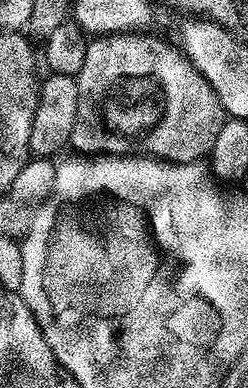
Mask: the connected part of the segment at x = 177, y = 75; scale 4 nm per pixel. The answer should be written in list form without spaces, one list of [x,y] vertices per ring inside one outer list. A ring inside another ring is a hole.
[[[116,31],[88,40],[85,59],[81,63],[81,71],[74,76],[77,83],[77,99],[75,100],[75,122],[70,144],[76,145],[79,148],[76,150],[83,155],[117,155],[126,150],[123,149],[126,145],[132,145],[135,148],[132,150],[142,151],[144,154],[155,156],[162,161],[196,161],[204,155],[210,154],[213,139],[217,139],[217,131],[221,131],[225,120],[223,107],[219,104],[213,87],[207,82],[205,75],[201,75],[201,71],[197,71],[197,67],[193,67],[193,63],[178,44],[170,45],[169,42],[162,41],[161,38],[154,37],[151,33],[137,32],[139,31]]]

